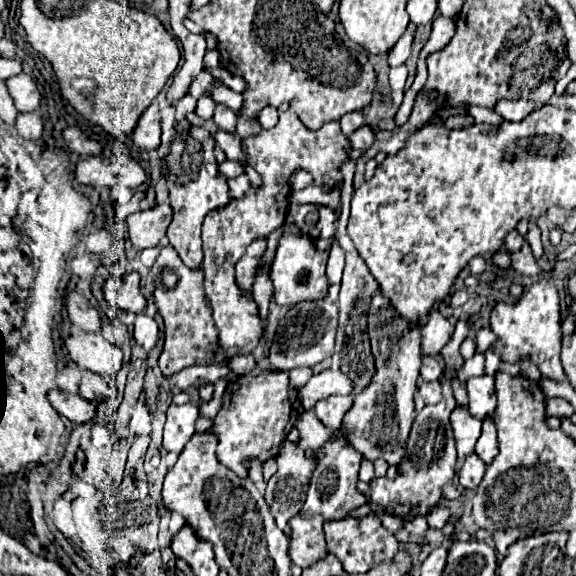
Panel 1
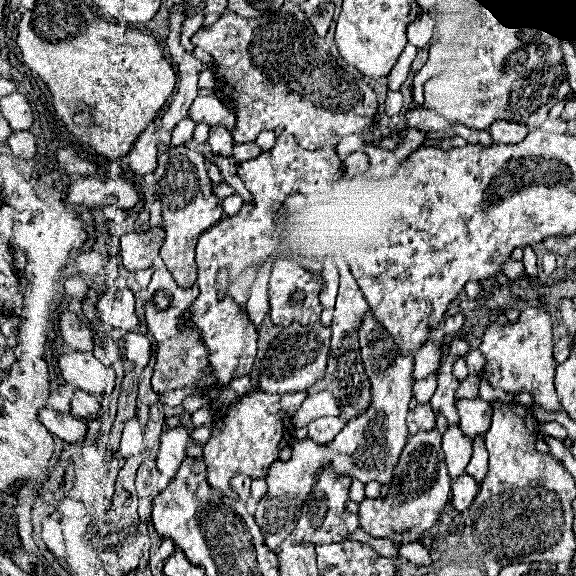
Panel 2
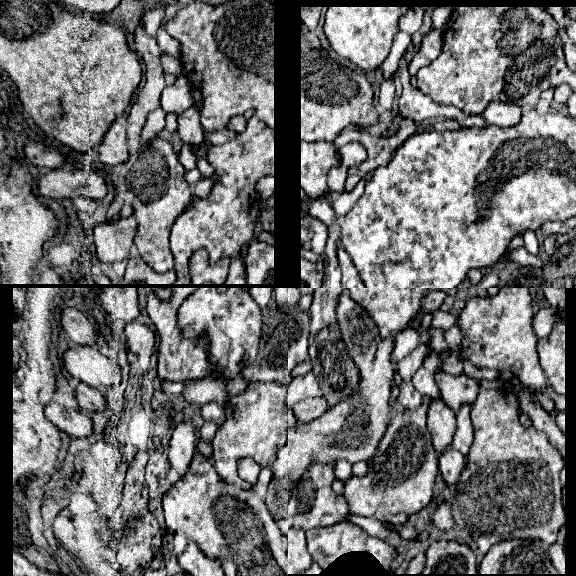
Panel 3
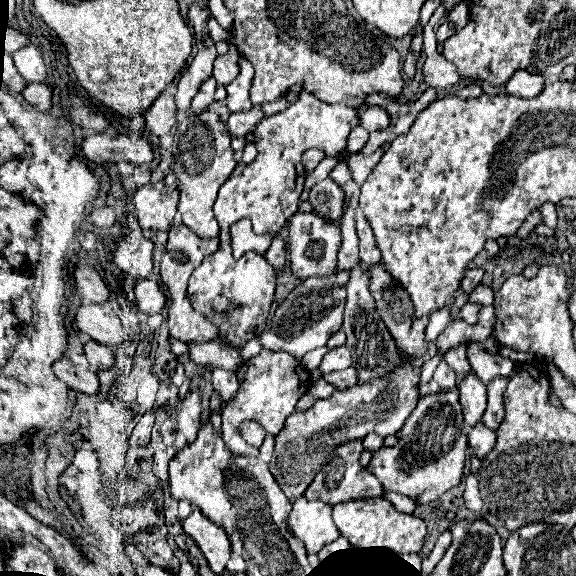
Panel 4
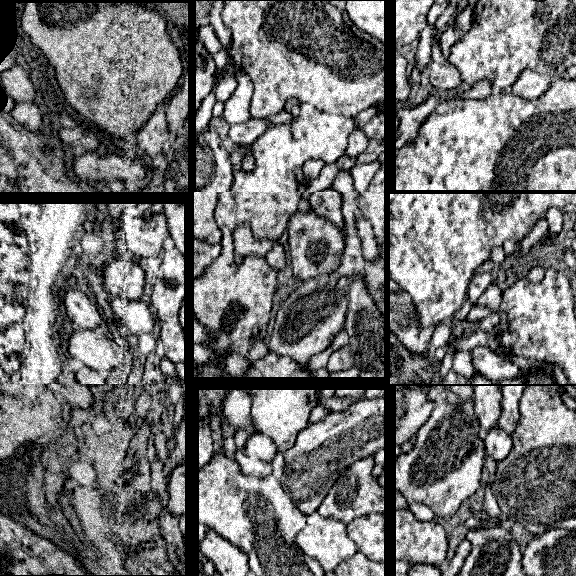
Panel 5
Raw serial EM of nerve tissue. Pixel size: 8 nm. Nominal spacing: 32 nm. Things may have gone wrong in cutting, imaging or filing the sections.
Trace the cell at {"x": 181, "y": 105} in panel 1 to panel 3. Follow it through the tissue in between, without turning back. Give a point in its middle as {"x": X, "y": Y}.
{"x": 156, "y": 122}

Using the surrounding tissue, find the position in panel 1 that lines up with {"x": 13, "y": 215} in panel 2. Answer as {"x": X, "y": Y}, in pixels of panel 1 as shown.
{"x": 17, "y": 196}

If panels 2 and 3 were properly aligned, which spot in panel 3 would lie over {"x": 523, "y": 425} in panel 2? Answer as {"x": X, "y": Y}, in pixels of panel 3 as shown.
{"x": 509, "y": 399}

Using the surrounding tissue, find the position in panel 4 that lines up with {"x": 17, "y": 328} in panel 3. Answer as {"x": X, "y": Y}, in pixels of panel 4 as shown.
{"x": 32, "y": 283}

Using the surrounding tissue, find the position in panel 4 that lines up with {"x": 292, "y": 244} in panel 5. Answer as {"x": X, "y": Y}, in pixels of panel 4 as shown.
{"x": 290, "y": 241}

